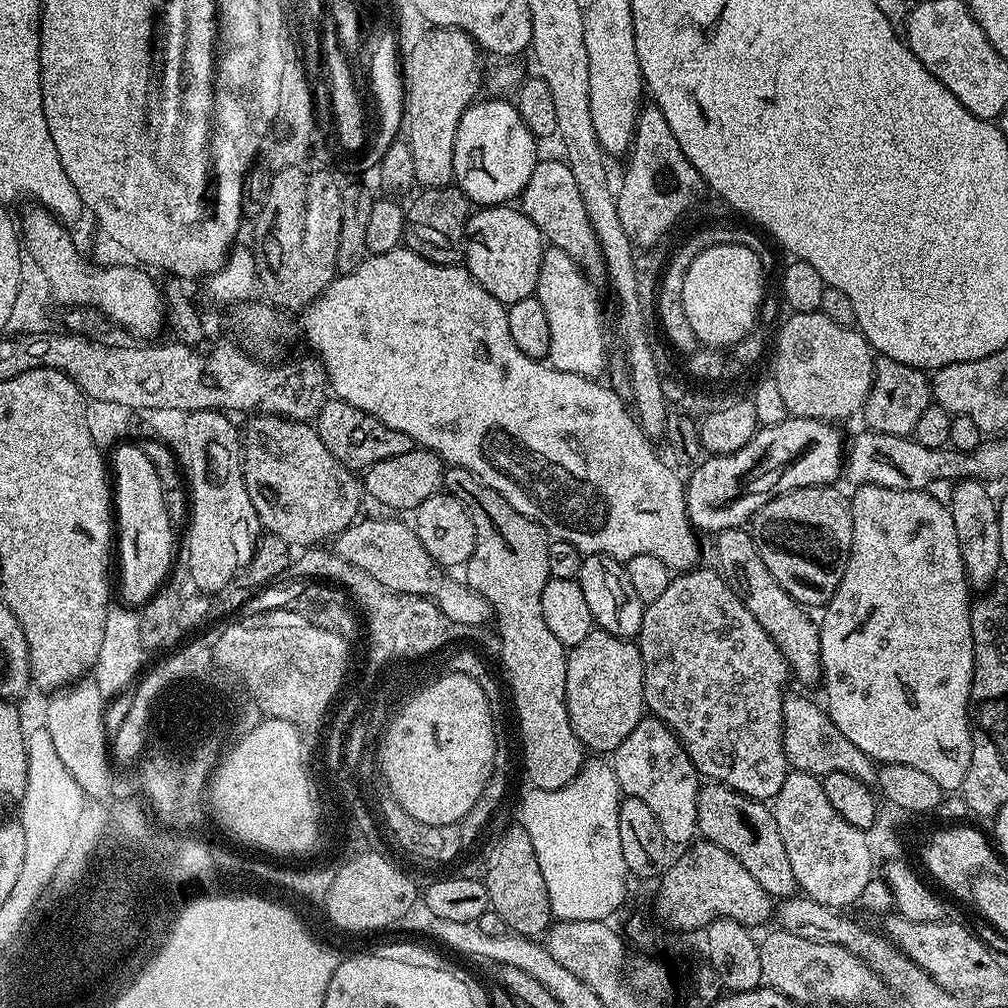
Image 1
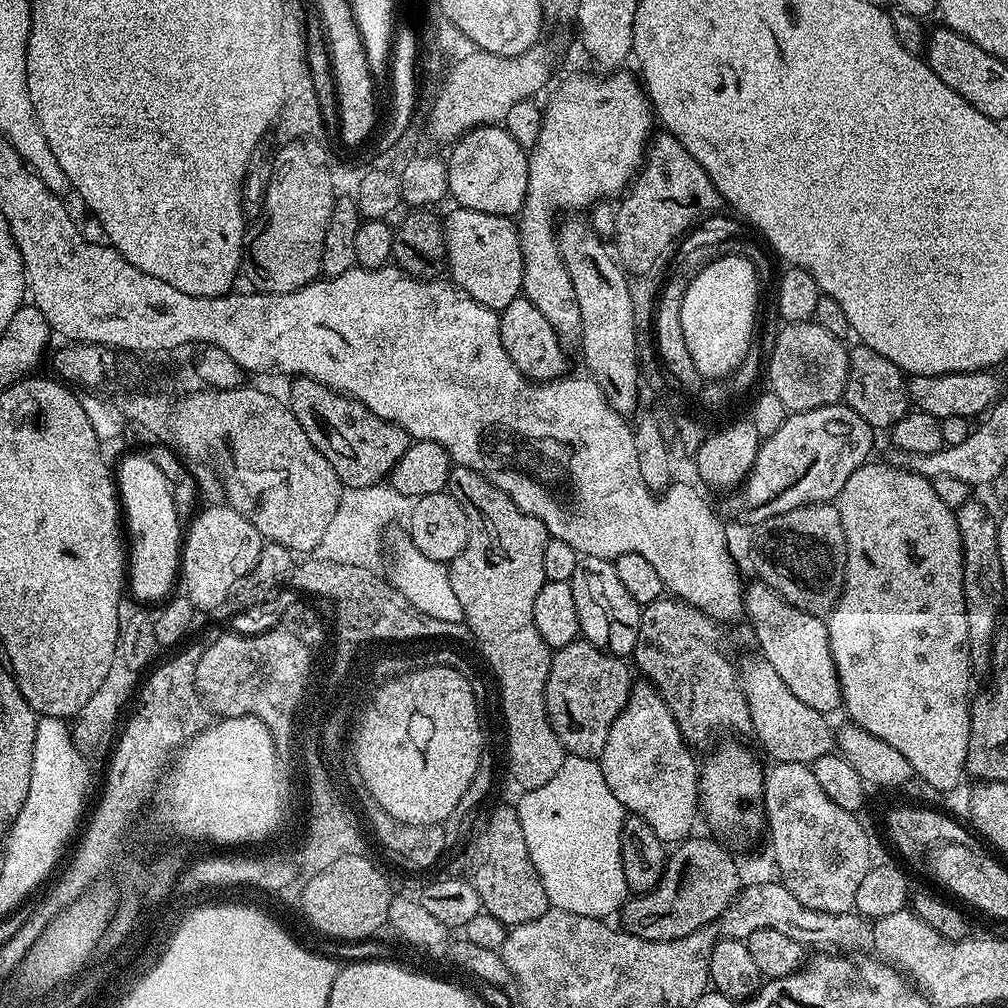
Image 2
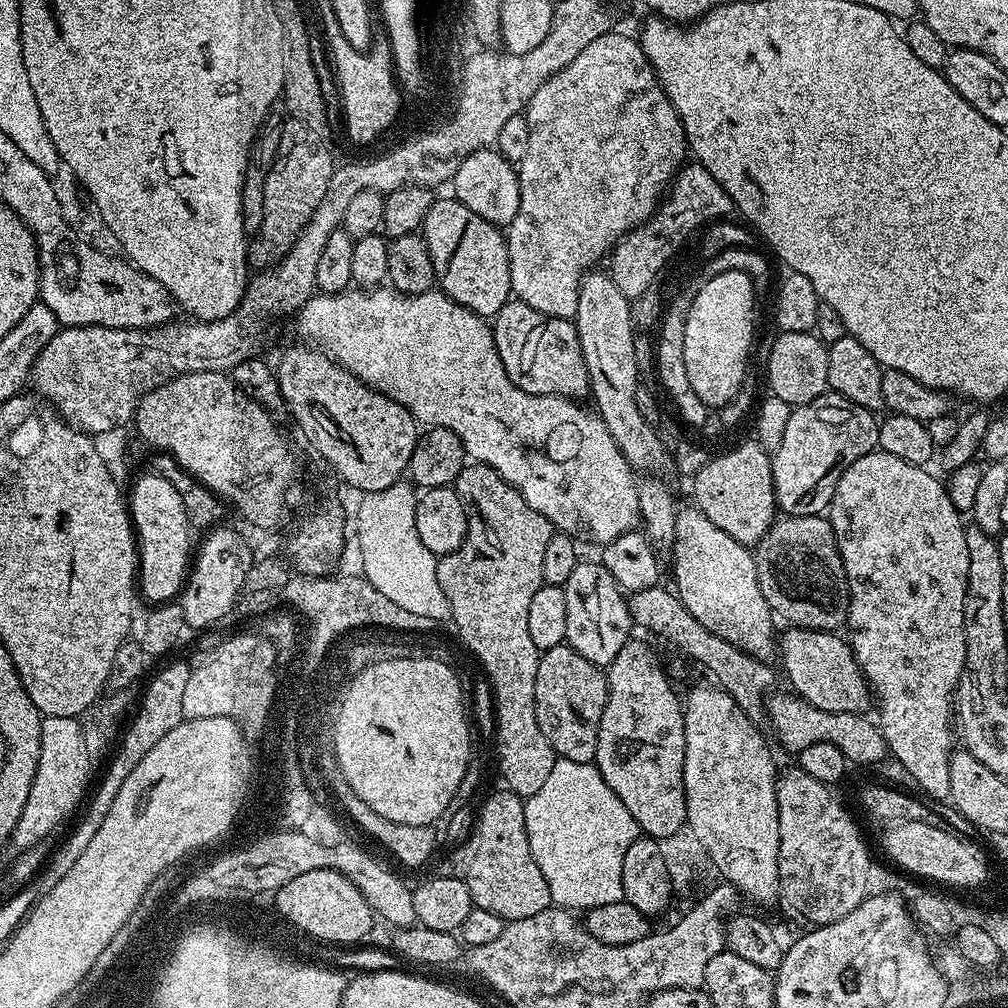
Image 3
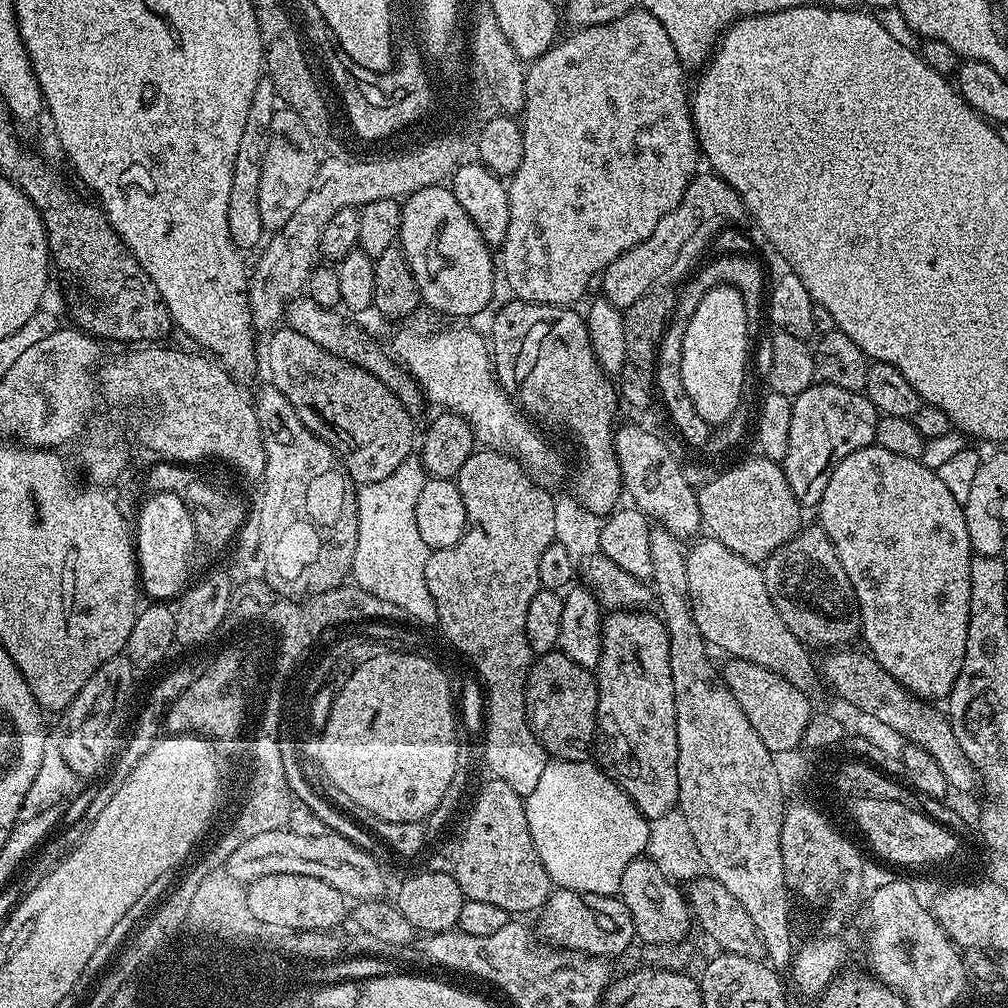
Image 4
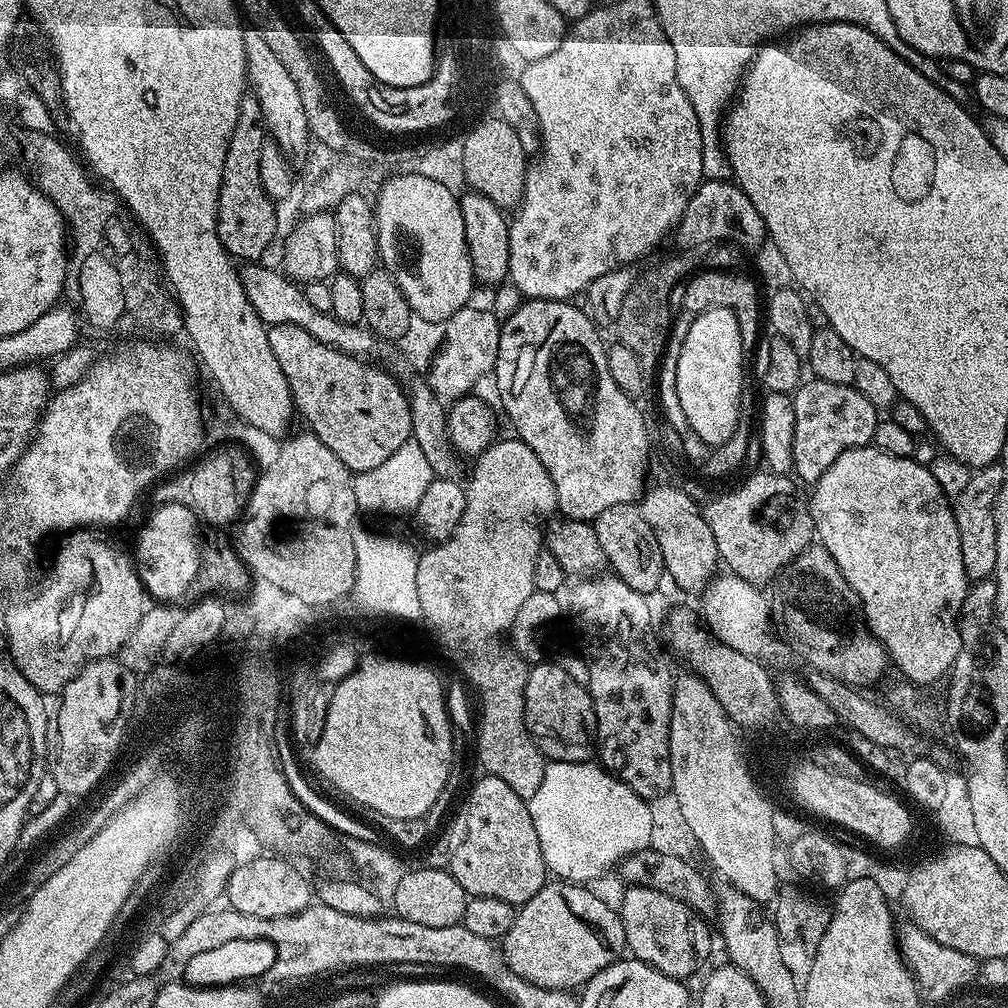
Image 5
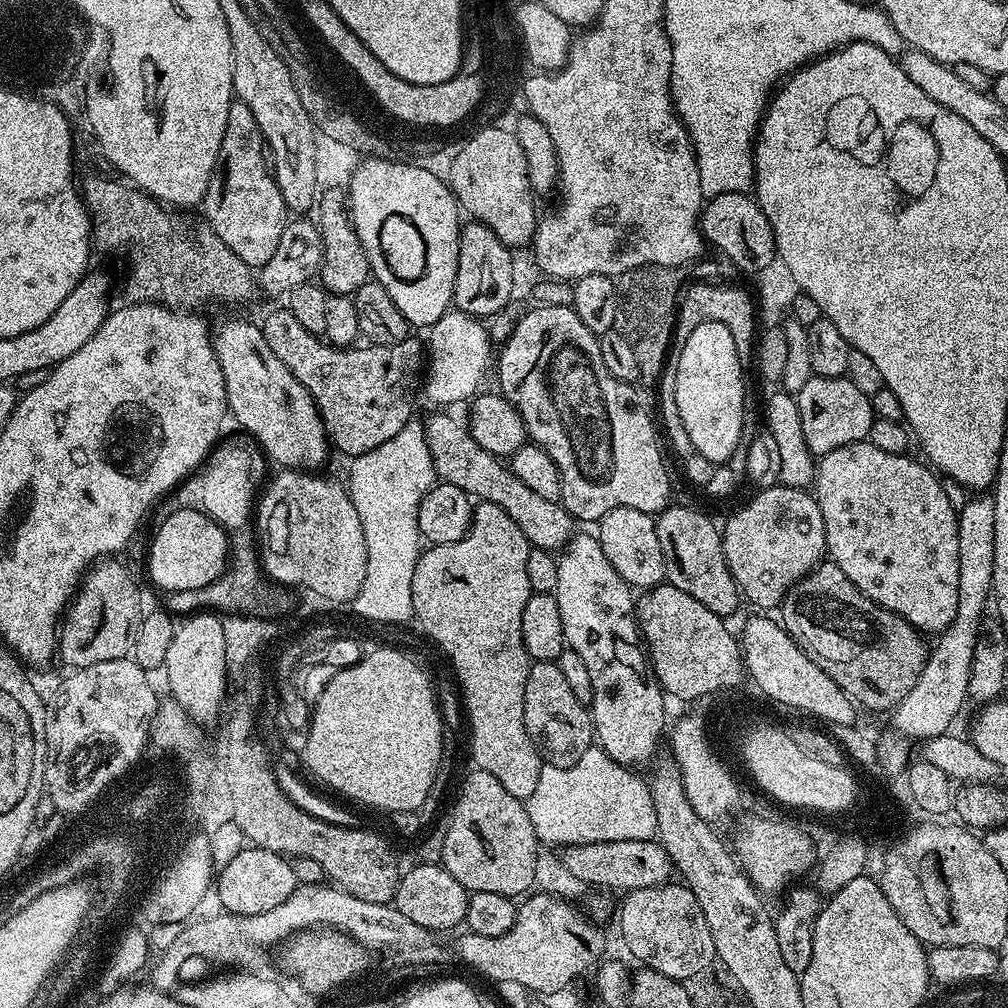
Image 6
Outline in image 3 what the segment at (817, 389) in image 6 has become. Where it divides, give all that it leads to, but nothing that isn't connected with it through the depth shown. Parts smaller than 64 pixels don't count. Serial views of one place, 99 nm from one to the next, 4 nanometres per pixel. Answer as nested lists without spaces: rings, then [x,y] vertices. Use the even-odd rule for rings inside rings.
[[[831,390],[810,402],[795,405],[790,422],[786,422],[786,434],[782,434],[782,442],[771,453],[772,492],[776,495],[777,509],[784,516],[821,515],[832,501],[836,483],[844,471],[858,458],[877,451],[879,429],[877,417],[870,409],[858,406]]]

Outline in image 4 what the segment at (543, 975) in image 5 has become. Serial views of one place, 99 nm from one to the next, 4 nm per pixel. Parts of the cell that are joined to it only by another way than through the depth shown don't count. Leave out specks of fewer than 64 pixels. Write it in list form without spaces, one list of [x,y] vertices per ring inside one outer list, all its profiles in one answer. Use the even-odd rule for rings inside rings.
[[[556,888],[548,895],[548,901],[539,909],[539,939],[554,948],[567,948],[569,952],[581,952],[583,956],[620,956],[632,940],[637,939],[634,920],[630,918],[630,910],[620,901],[619,895],[599,896],[575,892],[565,888]]]

